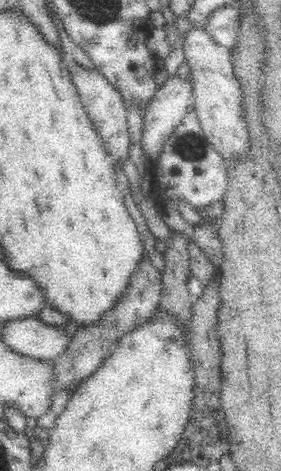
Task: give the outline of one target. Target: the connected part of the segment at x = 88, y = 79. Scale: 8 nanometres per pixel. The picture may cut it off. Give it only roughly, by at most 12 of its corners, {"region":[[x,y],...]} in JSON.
{"region":[[67,67],[113,160],[132,142],[122,95],[98,69]]}

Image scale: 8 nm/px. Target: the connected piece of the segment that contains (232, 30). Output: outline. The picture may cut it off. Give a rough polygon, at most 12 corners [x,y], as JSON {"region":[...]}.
{"region":[[228,5],[210,16],[204,30],[232,52],[239,41],[240,14]]}

